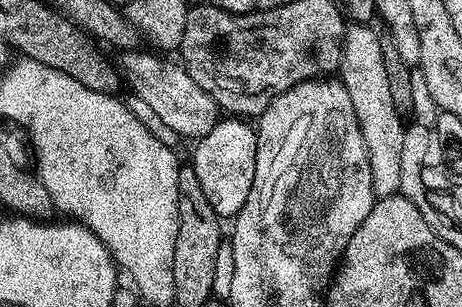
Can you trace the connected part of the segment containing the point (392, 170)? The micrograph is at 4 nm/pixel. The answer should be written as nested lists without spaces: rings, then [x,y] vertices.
[[[352,23],[344,31],[344,48],[340,55],[339,80],[343,81],[346,91],[350,95],[350,103],[354,103],[354,115],[360,120],[362,139],[366,143],[366,151],[370,159],[370,175],[372,176],[372,189],[377,198],[390,197],[400,193],[400,180],[402,179],[402,135],[406,125],[402,115],[394,107],[390,96],[390,87],[386,76],[386,63],[382,59],[380,46],[381,34],[372,30],[368,23]]]

